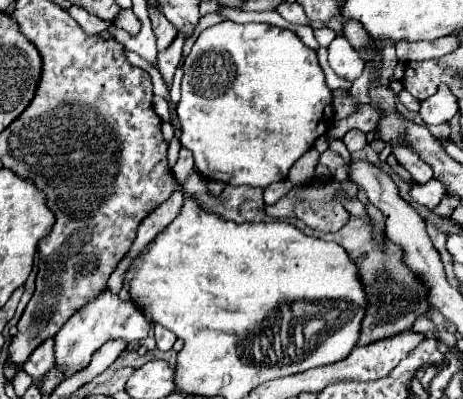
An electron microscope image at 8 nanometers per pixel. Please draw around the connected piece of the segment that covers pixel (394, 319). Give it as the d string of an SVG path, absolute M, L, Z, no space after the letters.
M350 217L350 221L338 233L316 233L316 231L312 233L326 241L340 243L348 251L352 263L356 263L358 267L360 283L364 287L364 293L368 295L368 309L364 313L358 345L374 343L376 339L386 339L386 335L400 335L400 331L412 329L414 321L420 315L428 313L430 309L428 289L420 283L414 271L408 271L408 267L404 267L404 253L400 251L400 247L396 247L390 239L384 239L384 243L372 239L374 221Z

